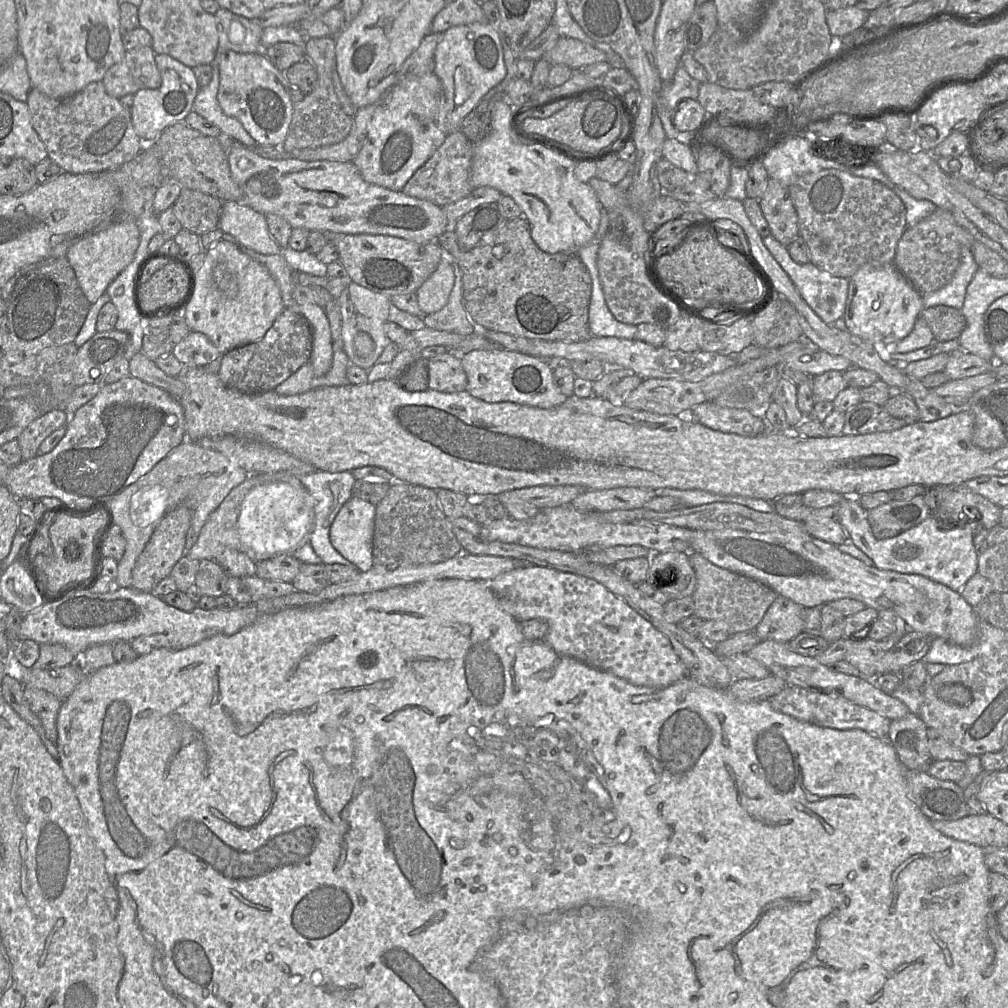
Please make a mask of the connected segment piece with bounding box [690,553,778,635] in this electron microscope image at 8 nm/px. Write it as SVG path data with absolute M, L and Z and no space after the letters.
M698 553L690 554L690 562L696 575L696 587L692 595L693 614L703 620L726 622L732 635L755 630L778 594L766 584L747 576L729 571L711 563Z

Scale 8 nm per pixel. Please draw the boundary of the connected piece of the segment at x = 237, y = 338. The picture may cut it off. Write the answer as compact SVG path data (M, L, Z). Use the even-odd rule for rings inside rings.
M221 239L206 251L204 262L196 273L192 299L182 314L191 331L204 333L224 354L262 339L283 309L279 286L267 268L244 253L237 243Z

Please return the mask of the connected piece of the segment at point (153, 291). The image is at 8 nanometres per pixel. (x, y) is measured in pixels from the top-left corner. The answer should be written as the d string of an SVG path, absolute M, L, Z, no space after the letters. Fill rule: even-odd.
M167 263L140 286L140 305L144 310L173 308L183 301L187 290L185 270L177 264Z

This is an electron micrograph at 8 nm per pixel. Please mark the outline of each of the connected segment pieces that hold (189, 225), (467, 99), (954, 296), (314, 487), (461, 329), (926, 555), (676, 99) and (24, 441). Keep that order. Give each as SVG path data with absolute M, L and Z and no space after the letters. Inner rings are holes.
M182 187L173 204L173 211L182 227L197 234L218 227L222 201L203 192Z
M490 22L454 26L443 33L435 54L434 74L441 82L446 98L446 136L460 130L463 119L483 96L503 81L507 68L497 27Z
M963 247L959 267L952 280L943 288L923 295L923 307L946 305L962 309L966 290L979 269L969 247Z
M315 470L311 473L298 474L297 477L314 501L314 524L308 537L308 543L311 544L314 551L322 559L322 563L337 563L348 567L356 567L352 562L340 554L330 541L330 528L337 513L342 506L353 497L352 488L356 480L352 471L329 472Z
M454 261L452 265L455 274L455 282L448 302L441 310L425 315L424 325L434 330L471 335L479 328L469 318L463 305L461 269Z
M844 497L839 503L839 522L847 533L848 540L864 552L881 570L904 574L919 574L961 593L966 582L978 572L978 550L973 537L982 528L976 518L964 523L948 525L940 523L930 514L917 526L887 539L877 539L864 510L856 497Z
M681 64L670 83L663 83L657 99L657 114L666 139L681 139L682 134L673 126L671 113L684 99L697 99L701 82L693 79Z
M55 409L44 413L19 435L22 460L26 461L38 456L41 443L55 430L66 426L70 415L63 409Z

